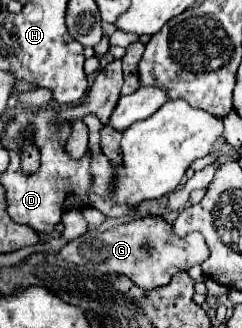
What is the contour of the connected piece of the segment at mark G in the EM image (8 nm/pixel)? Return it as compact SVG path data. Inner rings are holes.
M142 217L124 225L116 225L106 231L88 231L86 235L70 241L60 249L60 255L66 261L72 261L80 267L100 271L100 273L118 273L130 277L142 289L154 289L168 285L168 281L178 271L188 271L192 265L208 259L208 247L200 233L192 233L186 239L180 239L172 233L172 227L164 217ZM150 243L150 251L142 251L142 245Z

